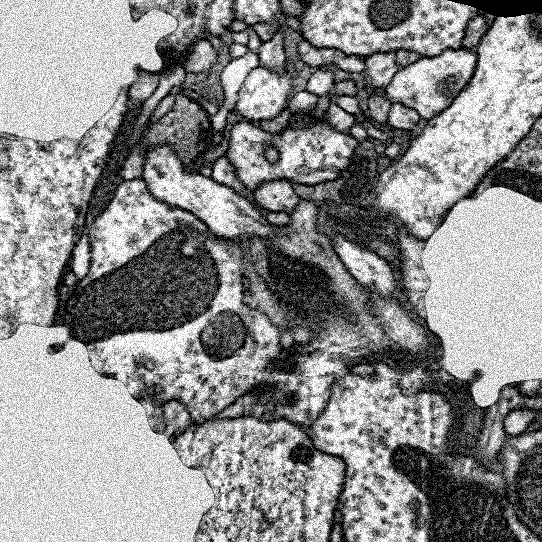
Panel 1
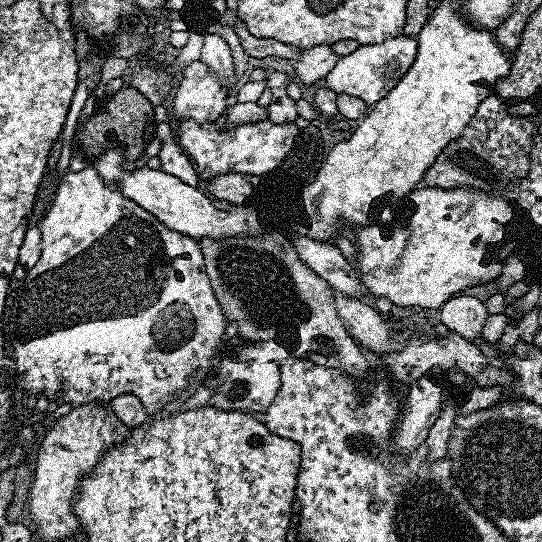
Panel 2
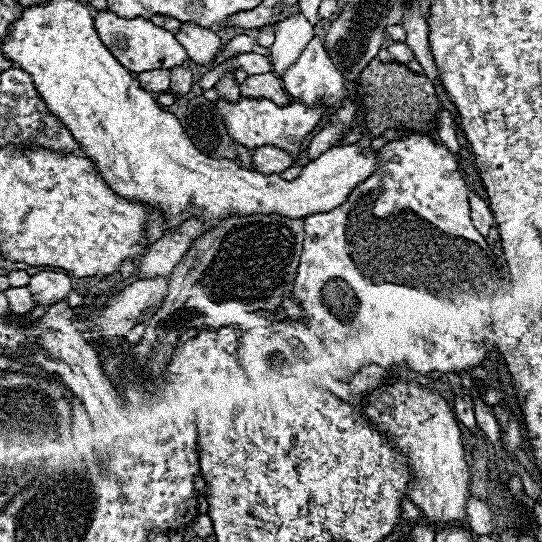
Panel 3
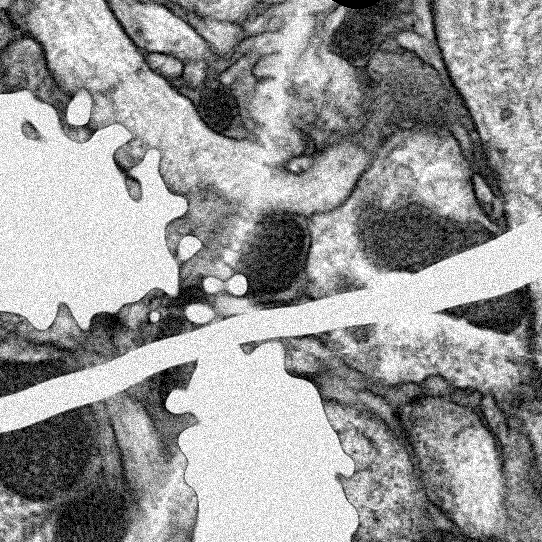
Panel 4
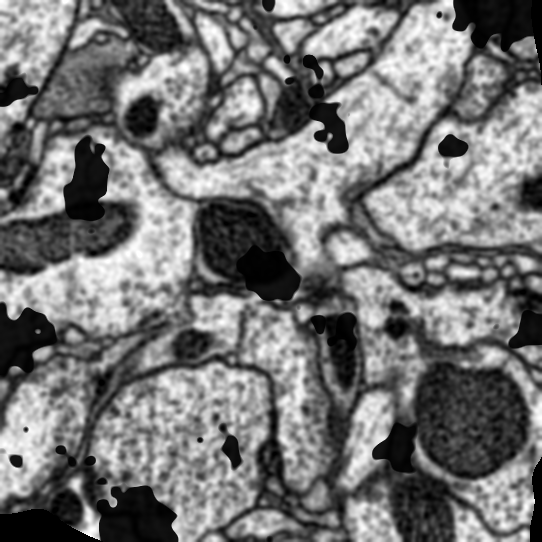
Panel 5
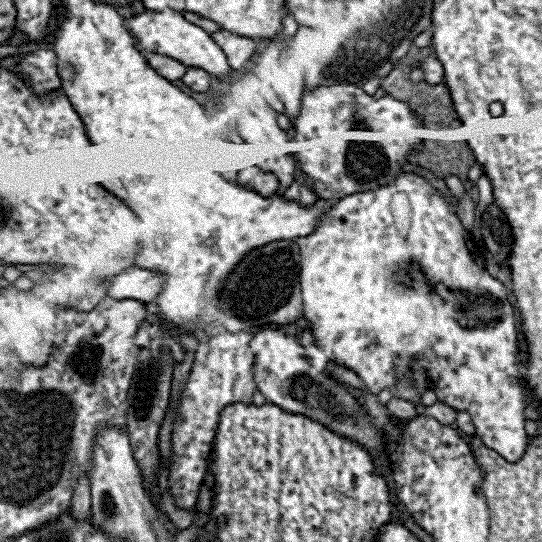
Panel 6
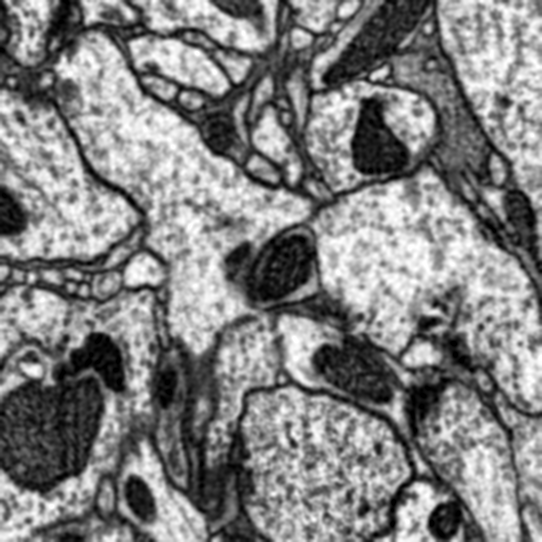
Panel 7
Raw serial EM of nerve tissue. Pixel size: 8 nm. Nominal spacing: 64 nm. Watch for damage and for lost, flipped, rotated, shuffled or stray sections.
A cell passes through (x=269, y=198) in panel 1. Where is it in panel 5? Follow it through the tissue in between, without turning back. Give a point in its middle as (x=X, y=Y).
(x=237, y=142)

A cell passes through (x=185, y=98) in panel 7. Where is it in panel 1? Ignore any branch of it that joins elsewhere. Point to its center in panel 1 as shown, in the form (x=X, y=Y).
(x=379, y=106)

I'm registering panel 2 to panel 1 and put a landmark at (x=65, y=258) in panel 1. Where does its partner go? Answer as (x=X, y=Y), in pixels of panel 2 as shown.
(x=14, y=253)

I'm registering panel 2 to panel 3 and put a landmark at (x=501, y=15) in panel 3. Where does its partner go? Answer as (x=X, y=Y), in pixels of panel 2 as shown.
(x=6, y=47)

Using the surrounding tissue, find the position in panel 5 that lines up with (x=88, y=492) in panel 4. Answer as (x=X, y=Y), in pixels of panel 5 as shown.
(x=422, y=468)

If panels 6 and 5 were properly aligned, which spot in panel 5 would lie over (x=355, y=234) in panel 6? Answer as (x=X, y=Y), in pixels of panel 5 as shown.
(x=144, y=195)

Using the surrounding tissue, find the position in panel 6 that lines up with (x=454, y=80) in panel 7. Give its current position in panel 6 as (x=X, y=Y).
(x=447, y=89)

